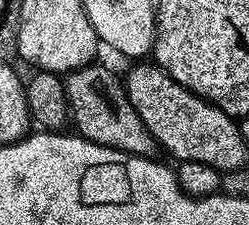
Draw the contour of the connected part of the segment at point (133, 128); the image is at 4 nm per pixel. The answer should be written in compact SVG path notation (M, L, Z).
M100 64L82 66L66 75L67 105L69 118L80 138L88 138L93 144L101 144L105 148L124 150L127 154L151 156L157 147L153 136L145 128L141 116L127 99L127 87L115 74L110 74Z

